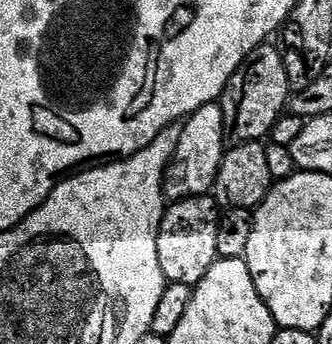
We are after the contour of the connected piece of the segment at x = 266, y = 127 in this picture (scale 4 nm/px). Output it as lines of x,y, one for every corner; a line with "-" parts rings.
271,42
260,44
243,59
243,65
233,73
231,81
223,89
224,137
232,145
266,141
272,135
275,124
287,112
287,102
292,95
293,89
289,74
285,74
282,51

